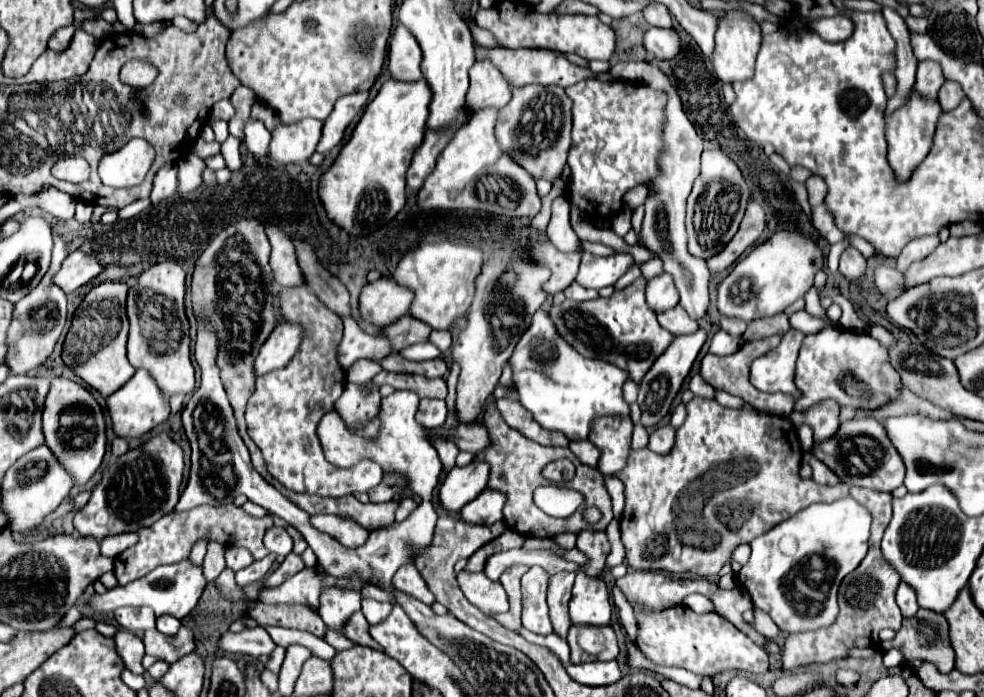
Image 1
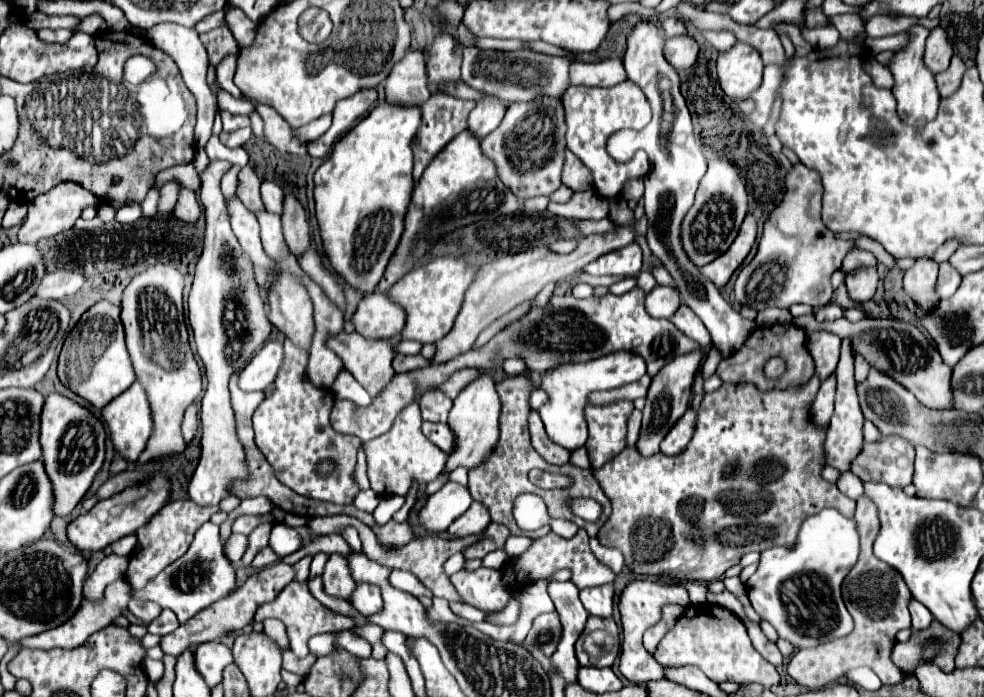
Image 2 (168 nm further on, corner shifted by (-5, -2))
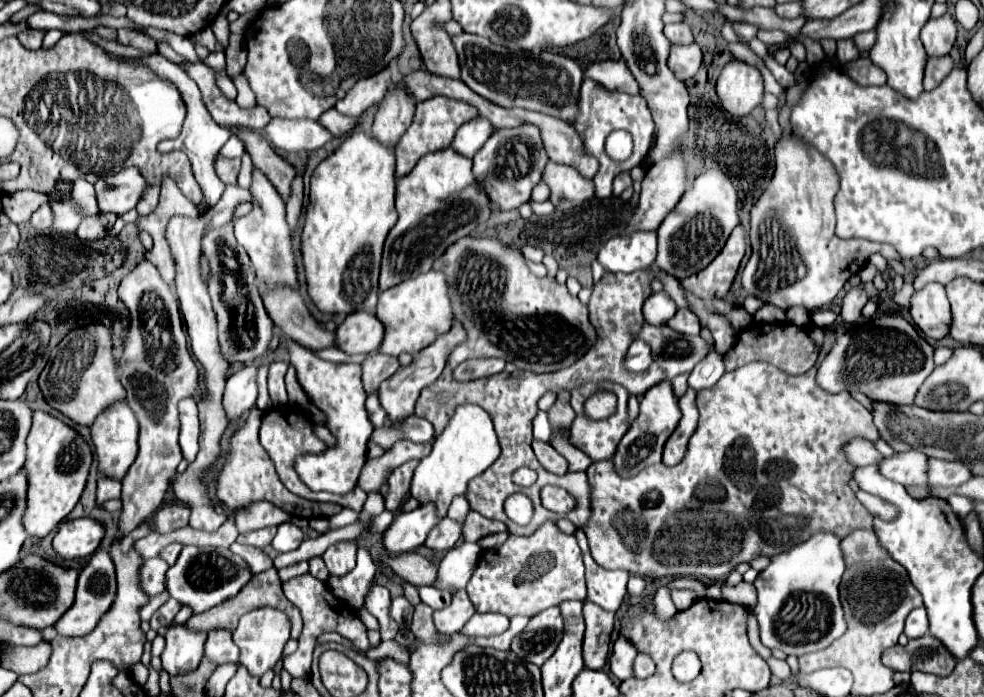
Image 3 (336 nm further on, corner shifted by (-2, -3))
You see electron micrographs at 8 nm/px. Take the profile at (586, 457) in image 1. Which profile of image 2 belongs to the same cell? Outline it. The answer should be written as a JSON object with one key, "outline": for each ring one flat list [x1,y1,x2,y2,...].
{"outline":[[580,447,580,449,572,451,572,455,570,455,570,463,576,465,576,467,582,467,582,469,588,469,588,467,590,467,590,461,588,461,588,453,586,453,586,449]]}

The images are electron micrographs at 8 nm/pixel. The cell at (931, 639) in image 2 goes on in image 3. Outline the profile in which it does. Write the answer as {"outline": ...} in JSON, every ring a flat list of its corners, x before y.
{"outline":[[931,634,909,640,907,646,893,646,883,652,883,664,893,670,921,670,935,676,949,676,957,664,953,654]]}

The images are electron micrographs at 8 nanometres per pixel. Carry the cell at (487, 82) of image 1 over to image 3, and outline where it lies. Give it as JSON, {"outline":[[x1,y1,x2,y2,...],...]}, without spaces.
{"outline":[[477,116,469,122,465,122,457,134,455,134,455,140,453,140,453,148,467,156,467,158,473,158,473,154,481,148,481,144,485,144,485,140,491,136,493,132,493,124,489,124,489,120,485,120,483,116]]}

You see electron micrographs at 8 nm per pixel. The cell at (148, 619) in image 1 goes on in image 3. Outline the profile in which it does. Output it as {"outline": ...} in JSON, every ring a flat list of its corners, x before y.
{"outline":[[149,558,139,568,139,586,149,598,159,596,165,590,165,572,167,564,161,558]]}

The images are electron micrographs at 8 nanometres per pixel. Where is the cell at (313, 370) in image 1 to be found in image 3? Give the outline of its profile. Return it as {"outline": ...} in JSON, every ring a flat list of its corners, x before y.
{"outline":[[287,404,287,406,273,406,269,408,263,418,261,418,261,430,259,430,259,440,261,440,261,446,265,448,265,452,269,454,269,458,275,462,275,468,277,468,277,474,279,474,279,480,285,484,285,488,301,498,307,498,307,500,315,500,315,502,335,502,335,504,341,504,343,508,353,508,357,512,361,512,363,504,365,504,365,492,355,486,351,492,347,494,331,494,331,492,313,492,309,490,297,476,293,464,295,464,295,458,297,456,303,456,303,454,317,454,317,452,325,452,325,442,321,438,317,438,317,434,313,432,313,426,309,422,309,414,303,412,301,408,293,406,293,404]]}

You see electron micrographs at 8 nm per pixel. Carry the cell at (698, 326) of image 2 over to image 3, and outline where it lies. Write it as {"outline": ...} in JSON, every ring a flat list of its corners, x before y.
{"outline":[[679,308,677,314,667,324,673,330,681,332,681,334,693,334,693,336,697,336,701,332,701,324,699,324,697,316,691,310,687,310,687,308]]}

